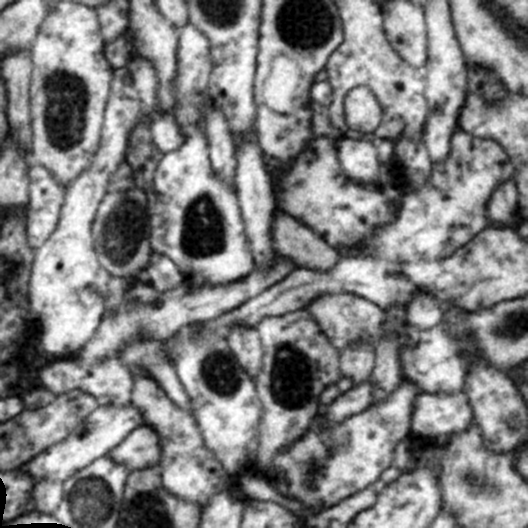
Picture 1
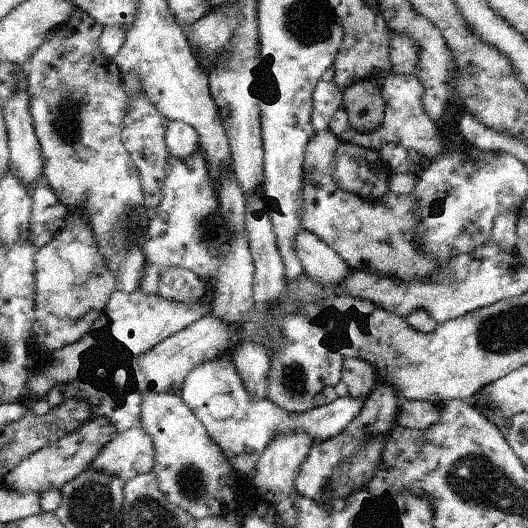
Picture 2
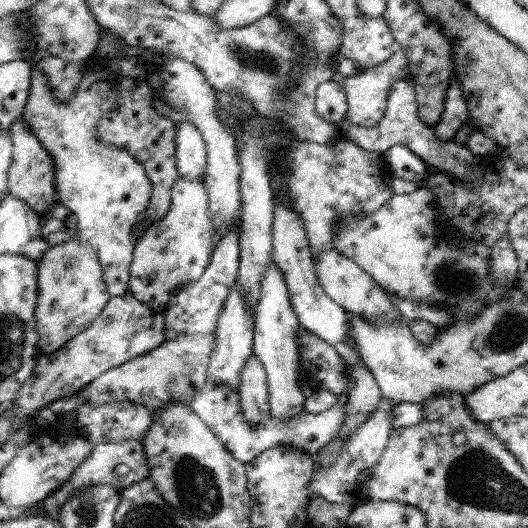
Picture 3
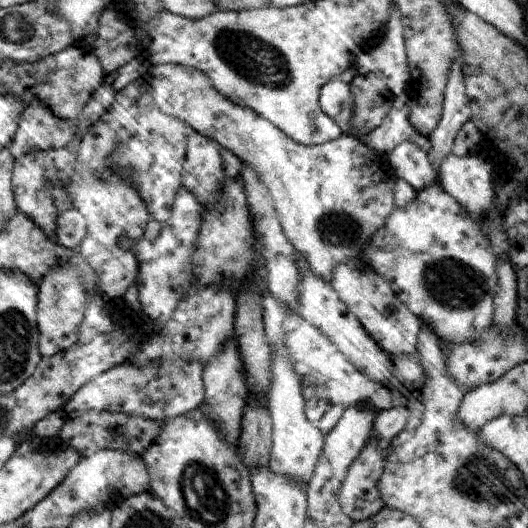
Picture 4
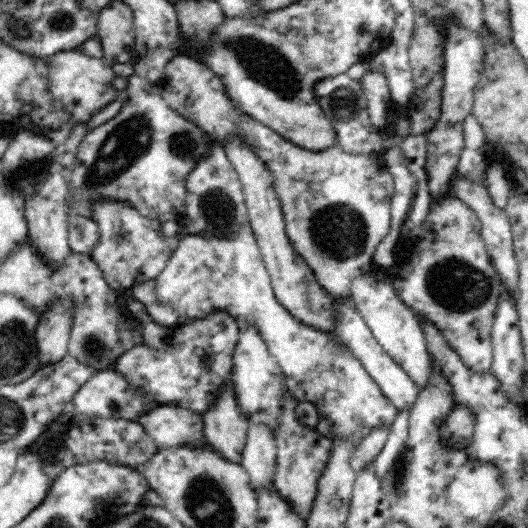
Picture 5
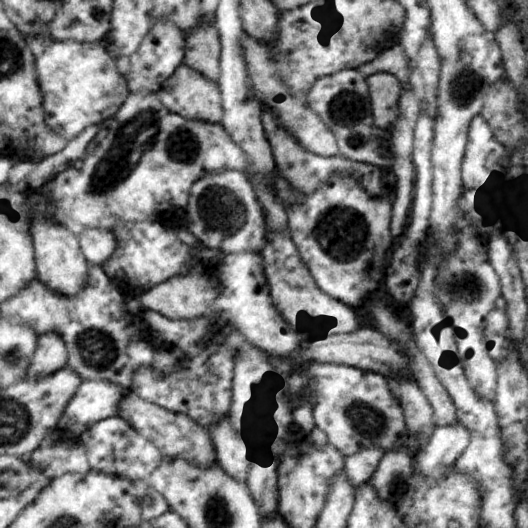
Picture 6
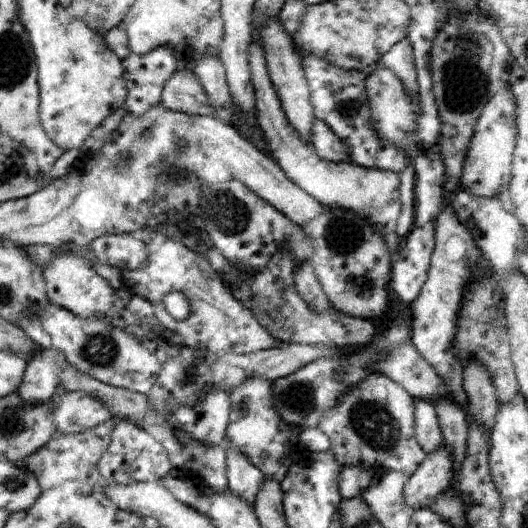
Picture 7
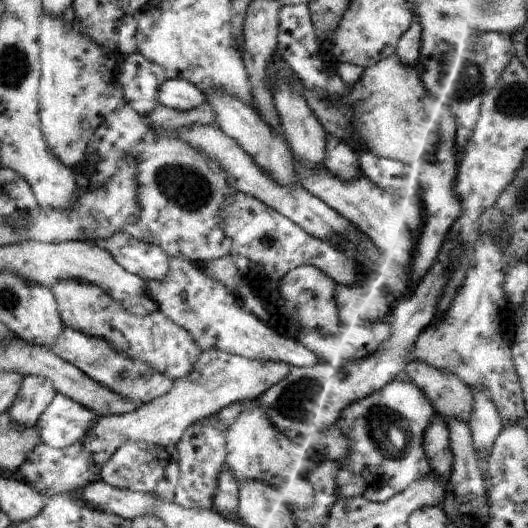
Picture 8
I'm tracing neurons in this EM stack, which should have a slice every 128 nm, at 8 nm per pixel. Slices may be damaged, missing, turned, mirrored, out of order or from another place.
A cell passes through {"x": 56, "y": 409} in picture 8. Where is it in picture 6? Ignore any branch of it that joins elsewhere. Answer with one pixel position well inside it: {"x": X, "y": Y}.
{"x": 96, "y": 400}

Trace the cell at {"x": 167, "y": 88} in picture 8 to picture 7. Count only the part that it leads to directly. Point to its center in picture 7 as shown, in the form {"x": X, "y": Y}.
{"x": 184, "y": 94}

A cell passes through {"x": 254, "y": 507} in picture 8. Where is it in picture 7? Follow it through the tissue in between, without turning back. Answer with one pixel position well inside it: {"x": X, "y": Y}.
{"x": 246, "y": 480}

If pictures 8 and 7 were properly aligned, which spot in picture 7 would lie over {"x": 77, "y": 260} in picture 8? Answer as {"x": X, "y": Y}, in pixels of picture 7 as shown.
{"x": 78, "y": 257}

